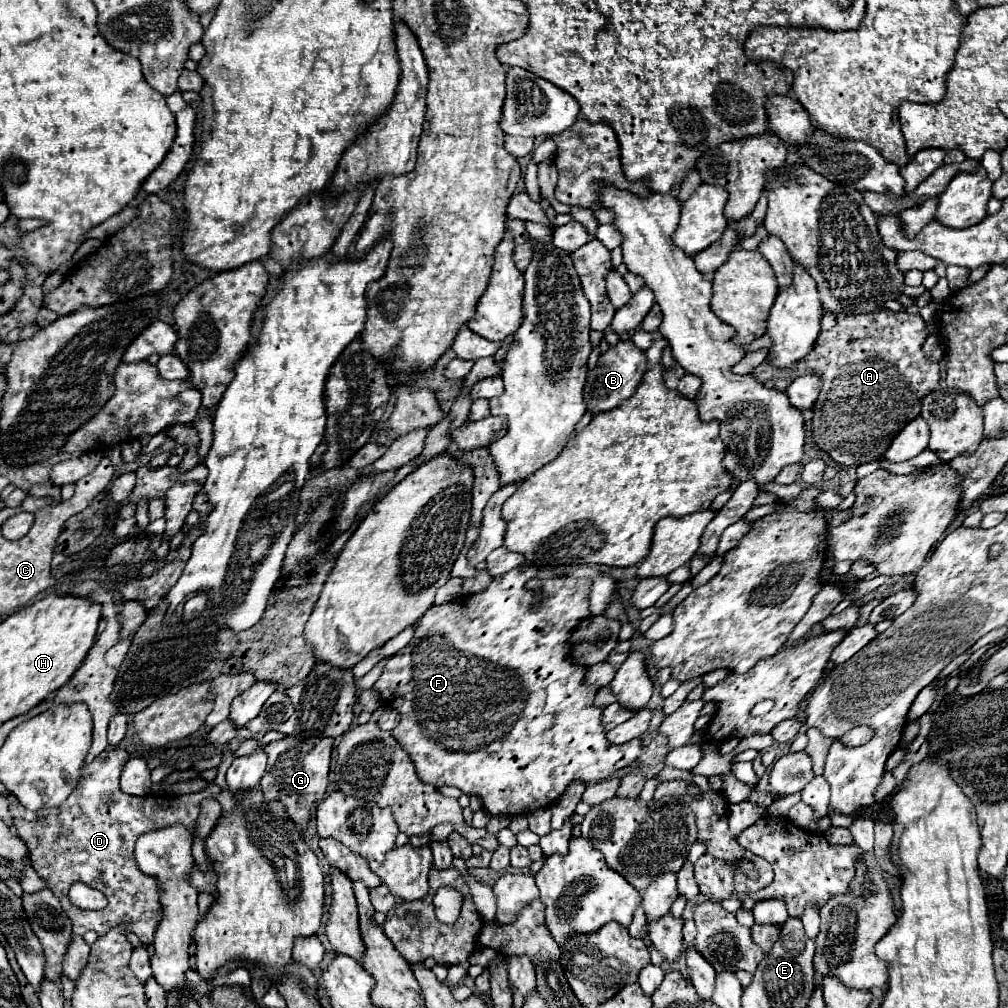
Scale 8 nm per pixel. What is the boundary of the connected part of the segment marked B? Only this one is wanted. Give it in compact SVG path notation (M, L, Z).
M621 341L615 349L609 349L607 353L603 353L599 357L597 367L587 377L587 395L585 395L587 409L593 415L615 409L621 401L625 401L627 397L633 395L633 391L637 389L637 383L641 383L641 377L645 371L647 371L645 353L639 351L631 341Z

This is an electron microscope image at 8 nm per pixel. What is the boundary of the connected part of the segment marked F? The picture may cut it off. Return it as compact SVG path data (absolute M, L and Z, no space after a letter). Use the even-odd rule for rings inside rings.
M523 563L515 569L511 569L509 573L505 573L503 577L495 577L493 583L477 593L477 595L467 595L467 597L459 597L453 599L445 605L435 605L431 607L431 611L427 611L427 615L423 615L415 637L411 639L411 643L401 649L399 653L395 653L389 663L385 665L381 677L377 679L377 683L373 685L379 693L385 705L393 707L399 711L401 721L399 725L391 731L395 741L409 753L409 757L415 763L417 775L423 783L429 783L433 787L441 787L441 785L451 785L461 789L467 795L479 795L487 813L493 817L513 817L513 815L527 815L539 807L549 807L551 803L555 803L563 791L573 783L573 781L581 781L585 785L589 783L597 783L601 779L611 777L617 769L623 769L627 765L631 765L643 749L643 741L641 739L631 739L623 745L611 745L609 741L605 741L605 731L601 725L601 713L603 709L597 709L593 705L595 693L597 689L591 687L589 683L583 681L583 667L575 667L571 663L571 659L567 659L567 639L571 635L571 631L579 625L579 619L585 619L589 615L589 587L591 581L589 579L557 579L557 577L545 577L541 581L541 593L543 593L543 603L539 609L531 609L531 601L533 601L533 591L529 591L525 585L527 581L535 577L535 567L529 563Z

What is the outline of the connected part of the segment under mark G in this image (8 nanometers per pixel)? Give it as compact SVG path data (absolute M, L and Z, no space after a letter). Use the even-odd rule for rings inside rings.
M285 737L279 741L271 741L263 747L265 755L269 757L267 775L261 779L261 793L267 801L281 801L289 819L295 823L299 833L305 833L309 825L309 811L315 803L319 803L325 797L327 785L329 785L329 763L331 763L331 749L333 739L323 739L313 749L301 751L299 739Z

